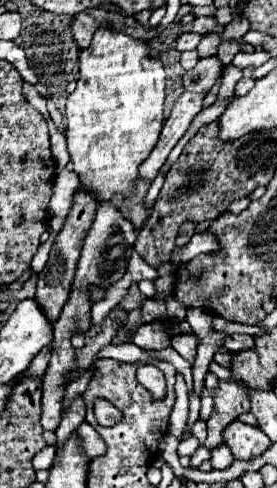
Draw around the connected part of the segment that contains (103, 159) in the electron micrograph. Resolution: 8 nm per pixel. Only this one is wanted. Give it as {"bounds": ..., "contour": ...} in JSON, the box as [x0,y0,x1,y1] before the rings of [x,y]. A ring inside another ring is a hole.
{"bounds":[66,23,166,229],"contour":[[[102,23],[88,49],[82,49],[80,59],[80,79],[74,93],[68,95],[66,101],[66,119],[68,119],[68,151],[74,163],[74,171],[78,173],[82,187],[92,191],[98,201],[108,201],[114,193],[126,195],[126,201],[120,205],[120,211],[134,223],[136,229],[144,225],[148,219],[148,211],[144,209],[142,201],[148,191],[148,185],[138,181],[138,165],[150,155],[154,149],[162,121],[164,121],[164,87],[166,87],[166,71],[158,57],[150,57],[150,43],[142,39],[134,39],[122,31],[112,29],[110,25]],[[134,181],[138,183],[136,193],[132,193]]]}

